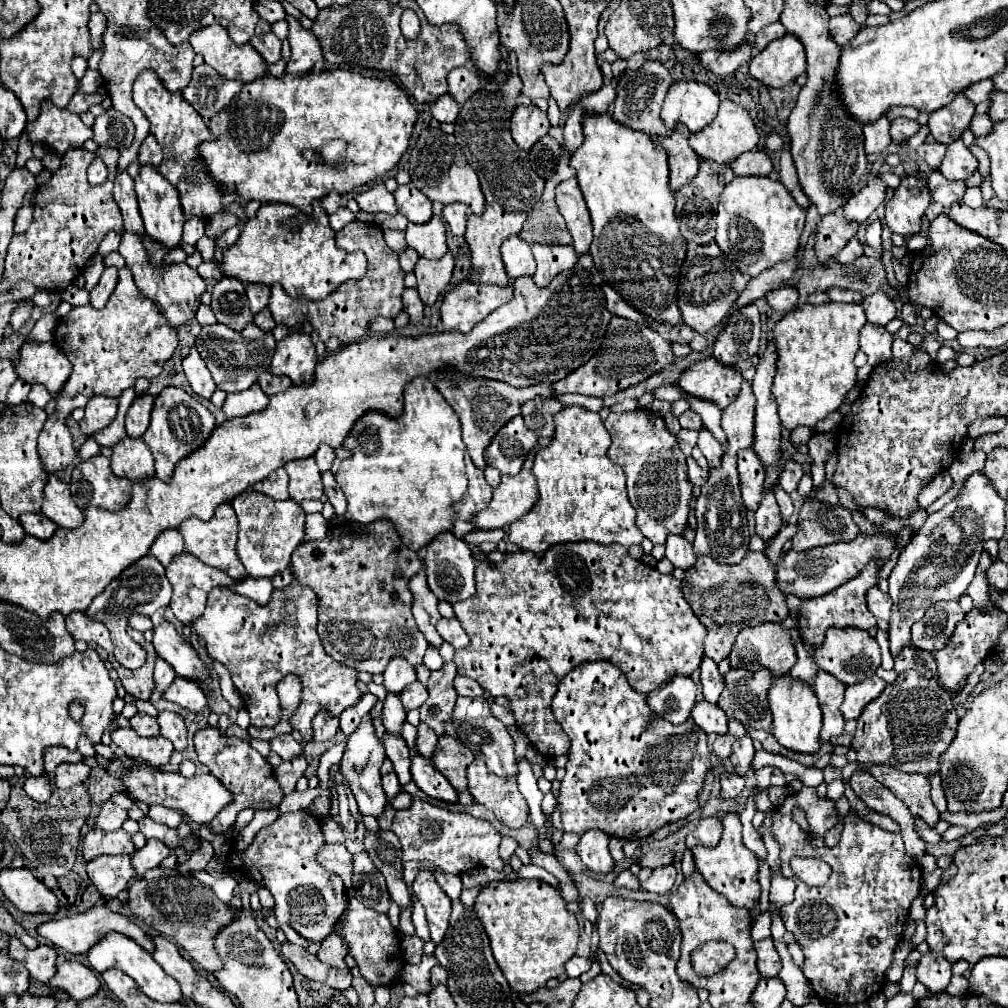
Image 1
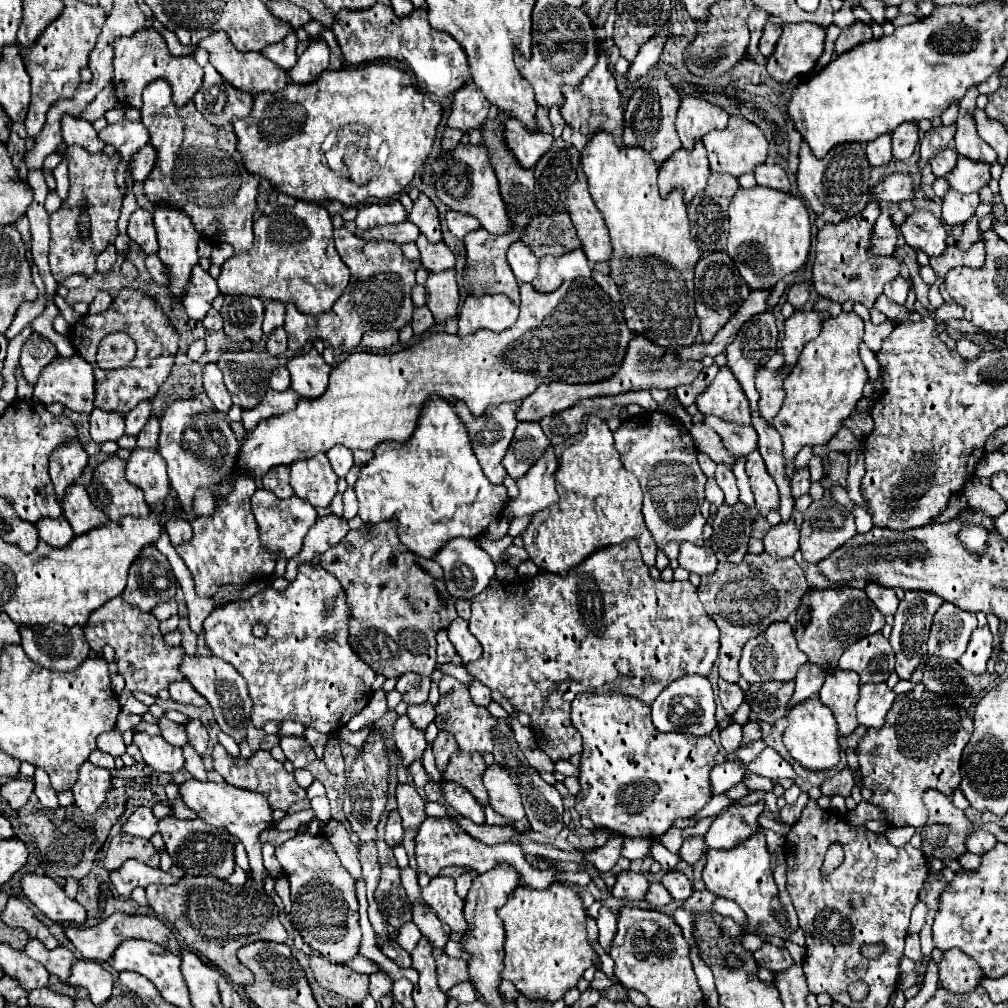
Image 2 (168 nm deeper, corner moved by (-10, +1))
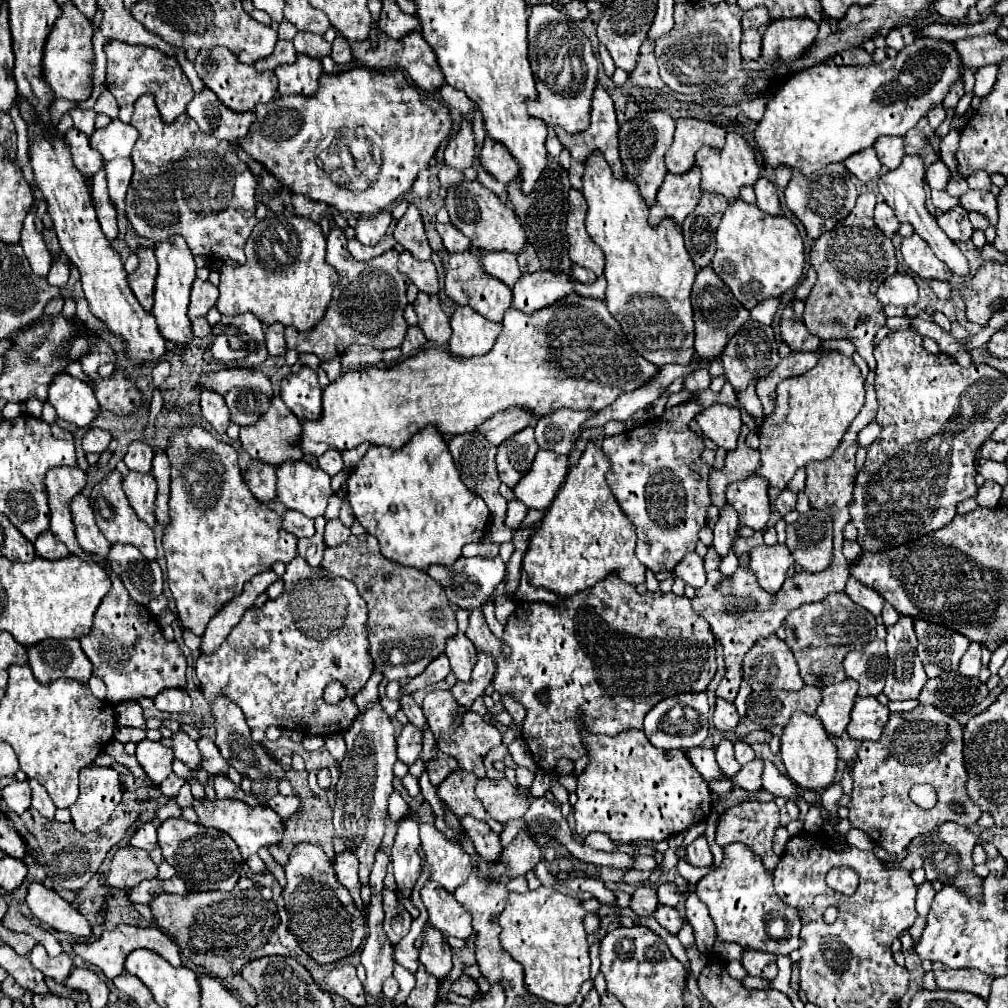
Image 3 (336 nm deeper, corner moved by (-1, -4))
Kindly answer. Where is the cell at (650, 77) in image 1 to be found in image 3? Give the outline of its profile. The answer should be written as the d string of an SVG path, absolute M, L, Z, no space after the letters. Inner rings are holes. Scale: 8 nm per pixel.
M666 111L640 113L636 119L632 119L620 127L620 133L618 133L620 157L622 157L622 165L626 169L626 177L630 177L638 185L638 191L648 207L654 205L656 193L666 177L664 153L672 145L672 137L674 137L674 119Z

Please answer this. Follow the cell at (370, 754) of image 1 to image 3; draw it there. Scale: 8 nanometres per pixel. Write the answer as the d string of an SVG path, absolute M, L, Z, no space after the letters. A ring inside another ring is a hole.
M378 851L376 853L376 863L372 867L372 873L370 873L370 889L372 889L372 897L370 897L370 905L368 905L368 915L366 915L366 923L368 923L368 935L366 935L366 941L364 941L364 951L362 951L362 965L366 969L366 983L364 983L364 989L366 993L370 993L374 999L382 999L382 981L386 977L392 975L394 971L394 945L390 943L390 939L386 937L384 929L382 929L382 923L384 923L384 909L382 909L382 887L384 887L384 875L386 875L386 867L388 867L390 859L384 851Z

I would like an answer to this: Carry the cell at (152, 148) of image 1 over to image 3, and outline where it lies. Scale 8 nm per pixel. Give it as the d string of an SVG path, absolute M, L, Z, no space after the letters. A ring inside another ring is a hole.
M112 159L106 163L104 167L106 171L106 181L108 181L108 193L110 193L110 201L112 205L116 205L118 209L124 209L124 197L132 179L132 165L130 159Z

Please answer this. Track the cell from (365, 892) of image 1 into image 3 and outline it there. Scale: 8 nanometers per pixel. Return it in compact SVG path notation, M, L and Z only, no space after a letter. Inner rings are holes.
M384 889L382 891L384 897L384 911L386 911L386 919L384 919L384 931L388 935L388 939L398 945L398 941L408 935L410 925L412 925L412 917L410 913L404 909L404 905L400 903L400 899L396 897L394 891Z

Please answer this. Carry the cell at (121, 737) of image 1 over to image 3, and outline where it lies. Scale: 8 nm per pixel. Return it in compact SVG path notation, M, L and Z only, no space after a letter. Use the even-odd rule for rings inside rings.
M144 739L136 745L136 757L140 761L140 765L144 767L146 775L158 785L162 783L170 773L172 773L172 759L174 753L172 749L164 747L158 741L150 741Z

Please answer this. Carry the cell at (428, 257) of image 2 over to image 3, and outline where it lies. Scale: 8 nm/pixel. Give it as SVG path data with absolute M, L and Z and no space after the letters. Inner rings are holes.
M404 251L398 261L398 271L406 275L422 293L438 293L438 275L432 261L414 261L414 257L410 257L410 253Z

